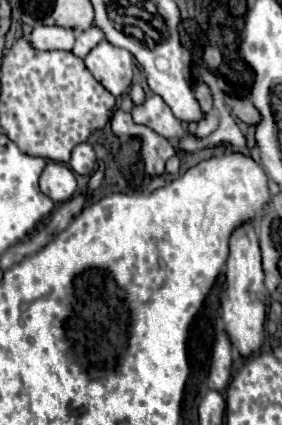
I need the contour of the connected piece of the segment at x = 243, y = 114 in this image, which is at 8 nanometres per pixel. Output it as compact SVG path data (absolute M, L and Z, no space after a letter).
M225 96L225 106L229 106L231 108L231 112L239 118L239 120L243 120L243 122L247 122L247 124L257 124L259 122L259 112L257 112L257 108L249 102L249 98L235 98L235 96Z

